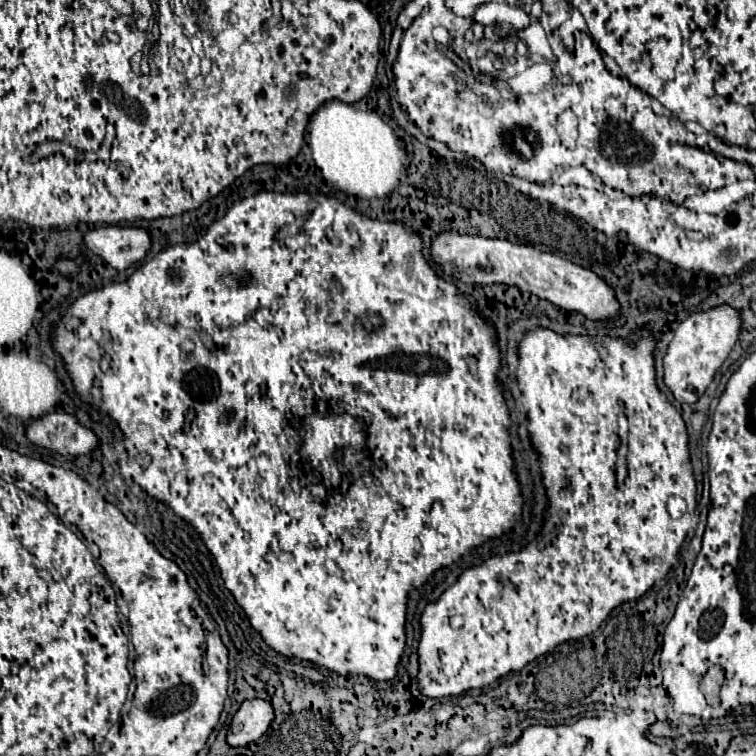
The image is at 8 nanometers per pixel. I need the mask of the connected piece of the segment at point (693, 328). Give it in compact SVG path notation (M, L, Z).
M720 305L702 313L692 313L678 325L678 329L674 331L674 339L670 341L664 355L664 383L678 403L692 405L704 395L716 371L722 367L730 349L738 341L738 331L740 311L728 305Z

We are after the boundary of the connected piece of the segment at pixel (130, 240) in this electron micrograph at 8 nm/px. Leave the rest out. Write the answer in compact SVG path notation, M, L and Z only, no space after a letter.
M102 227L88 231L82 243L110 267L126 271L132 263L144 259L150 249L150 235L140 227Z

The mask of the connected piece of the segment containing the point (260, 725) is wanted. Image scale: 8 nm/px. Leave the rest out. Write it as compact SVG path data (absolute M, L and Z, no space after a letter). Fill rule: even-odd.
M262 699L244 701L236 711L236 715L232 717L232 723L226 733L226 743L230 747L244 747L260 739L260 735L264 735L272 719L274 719L274 711L270 703Z

